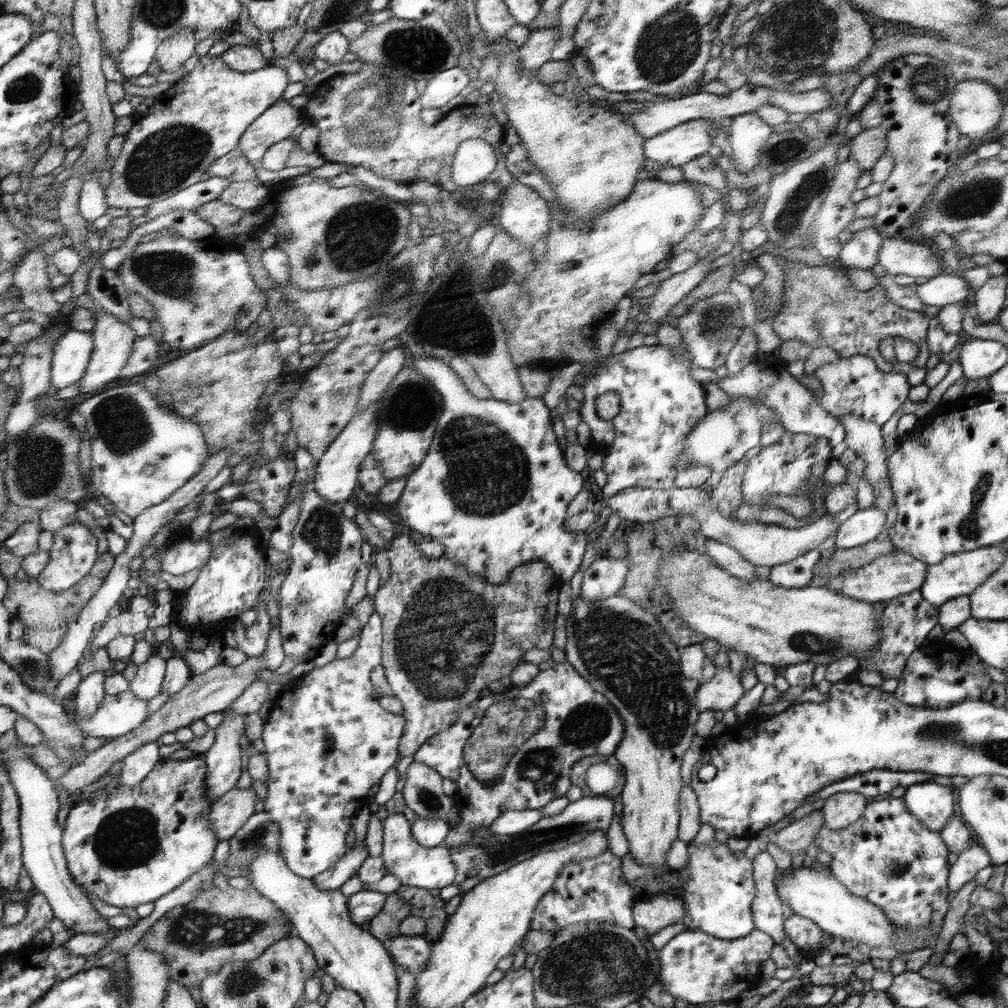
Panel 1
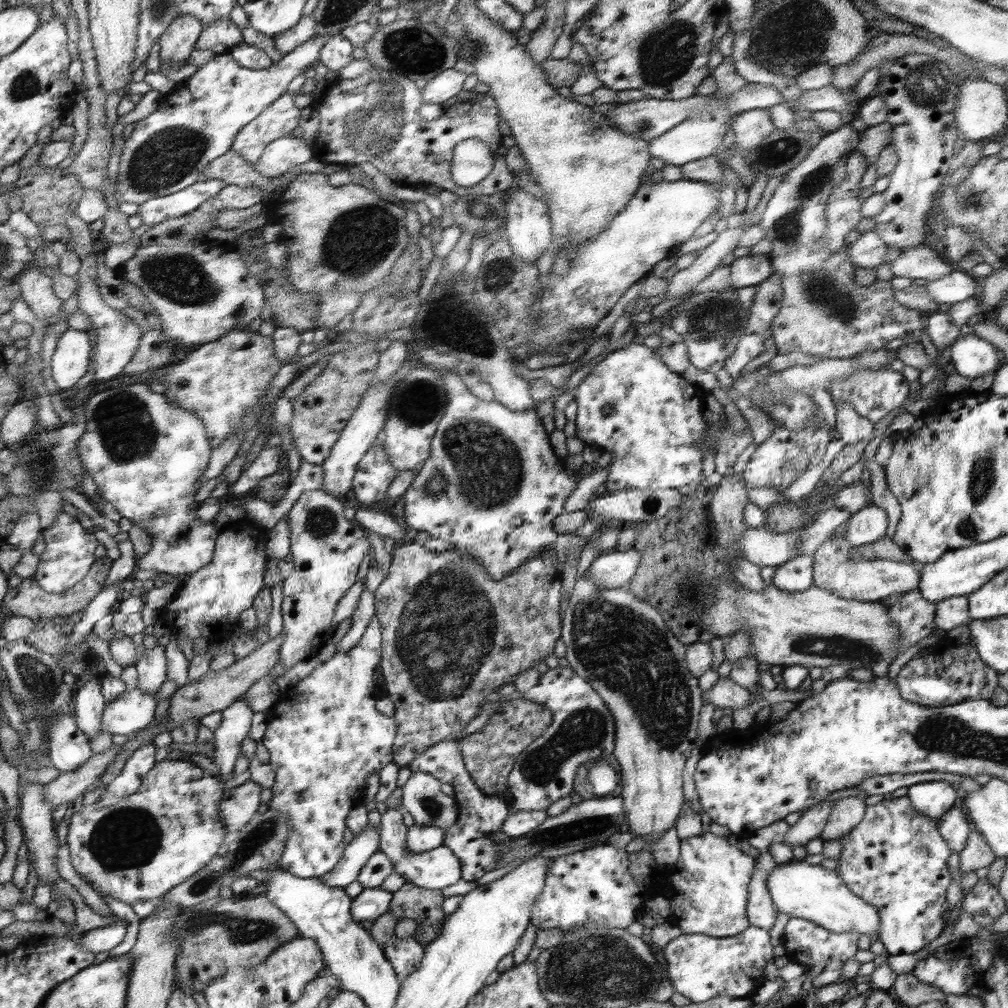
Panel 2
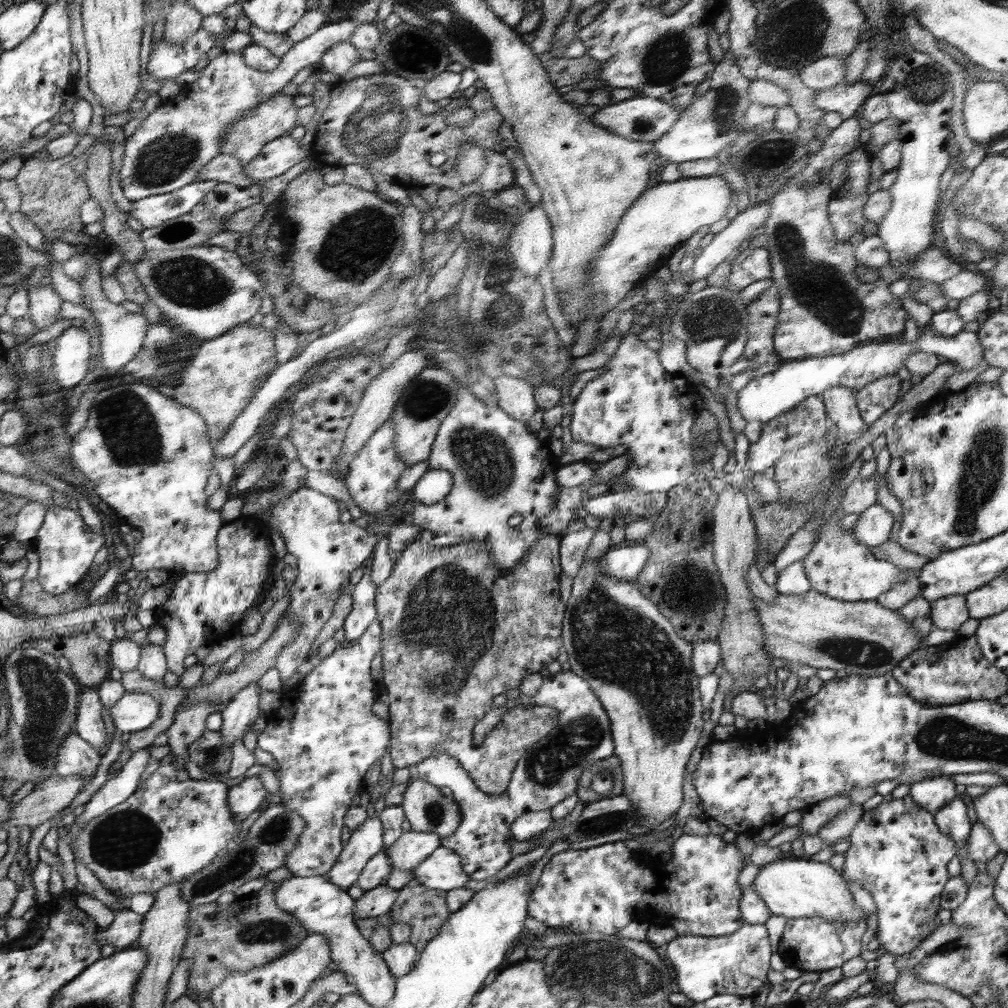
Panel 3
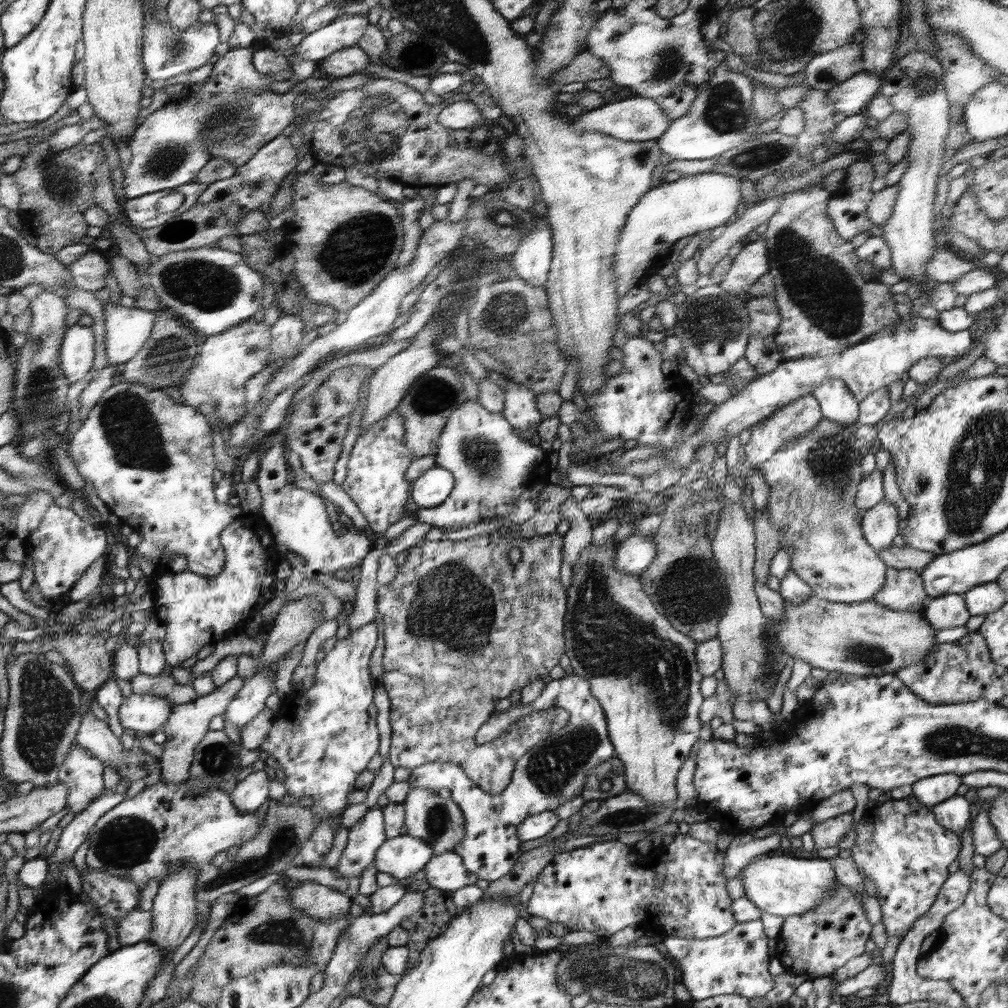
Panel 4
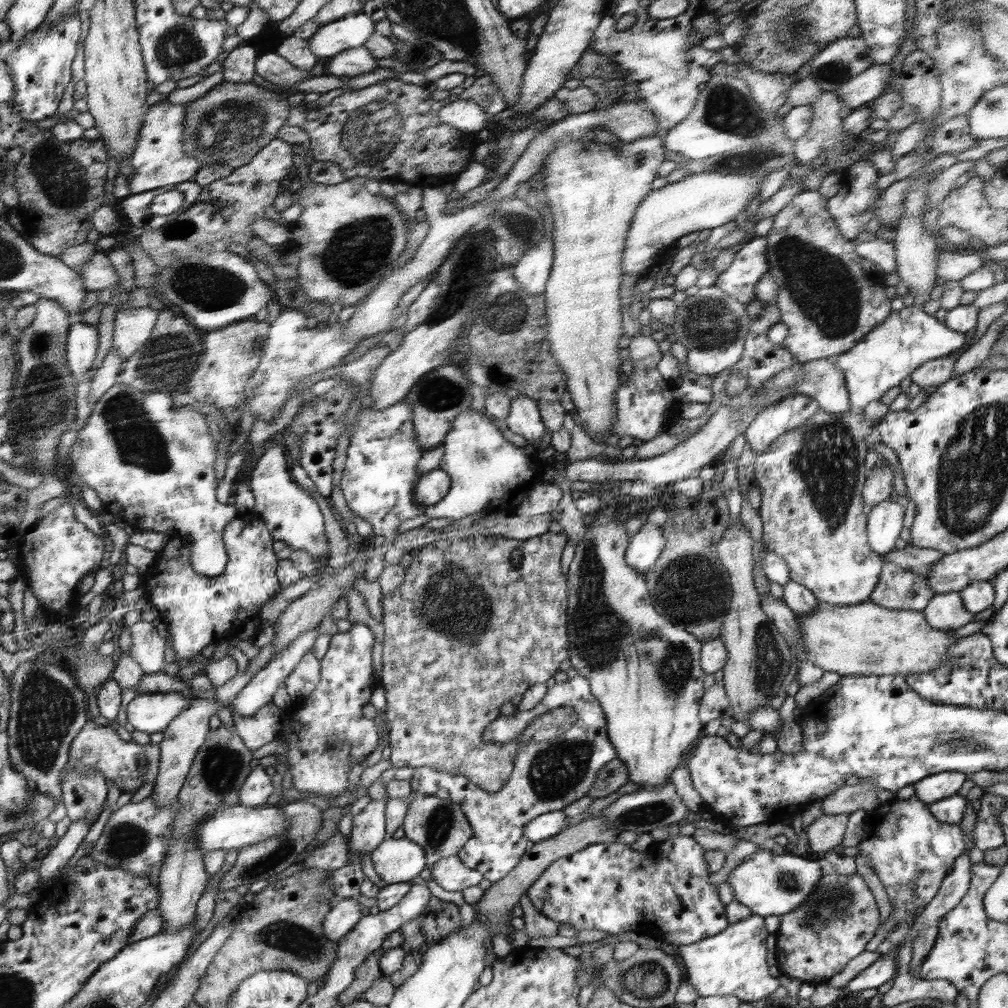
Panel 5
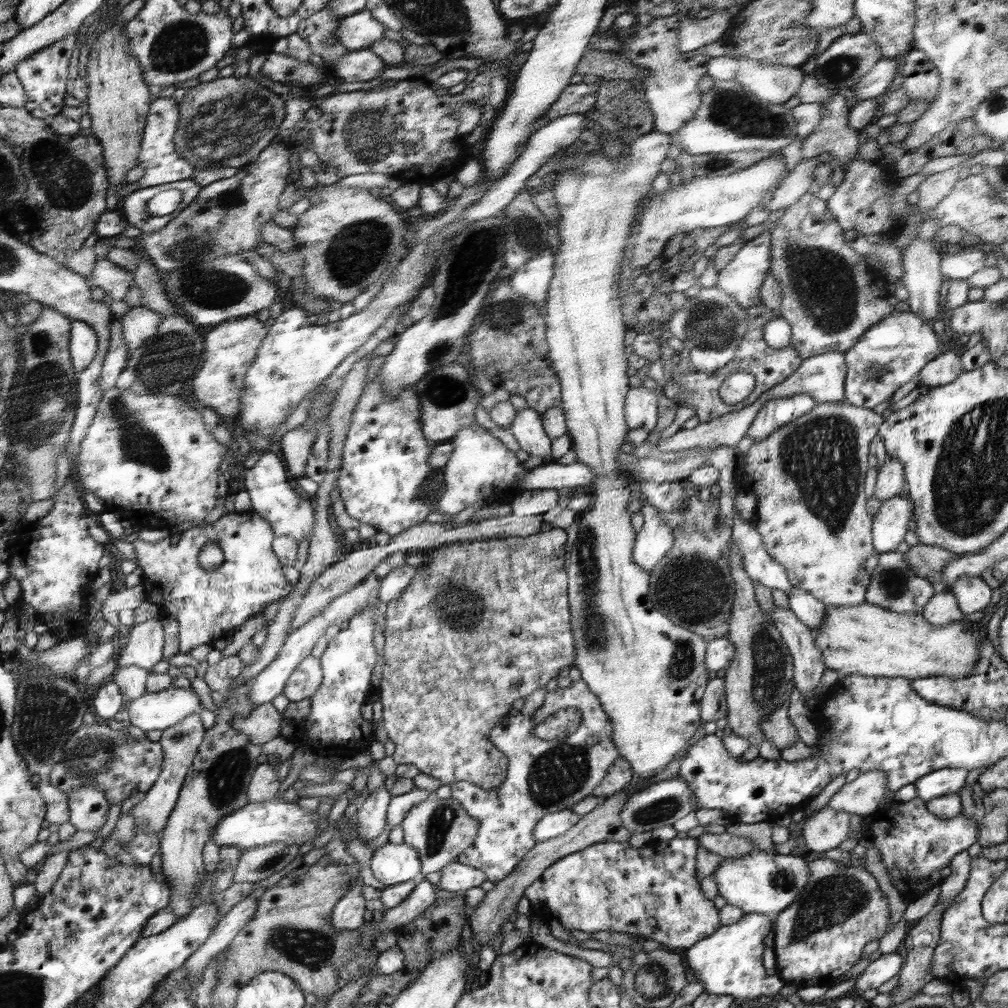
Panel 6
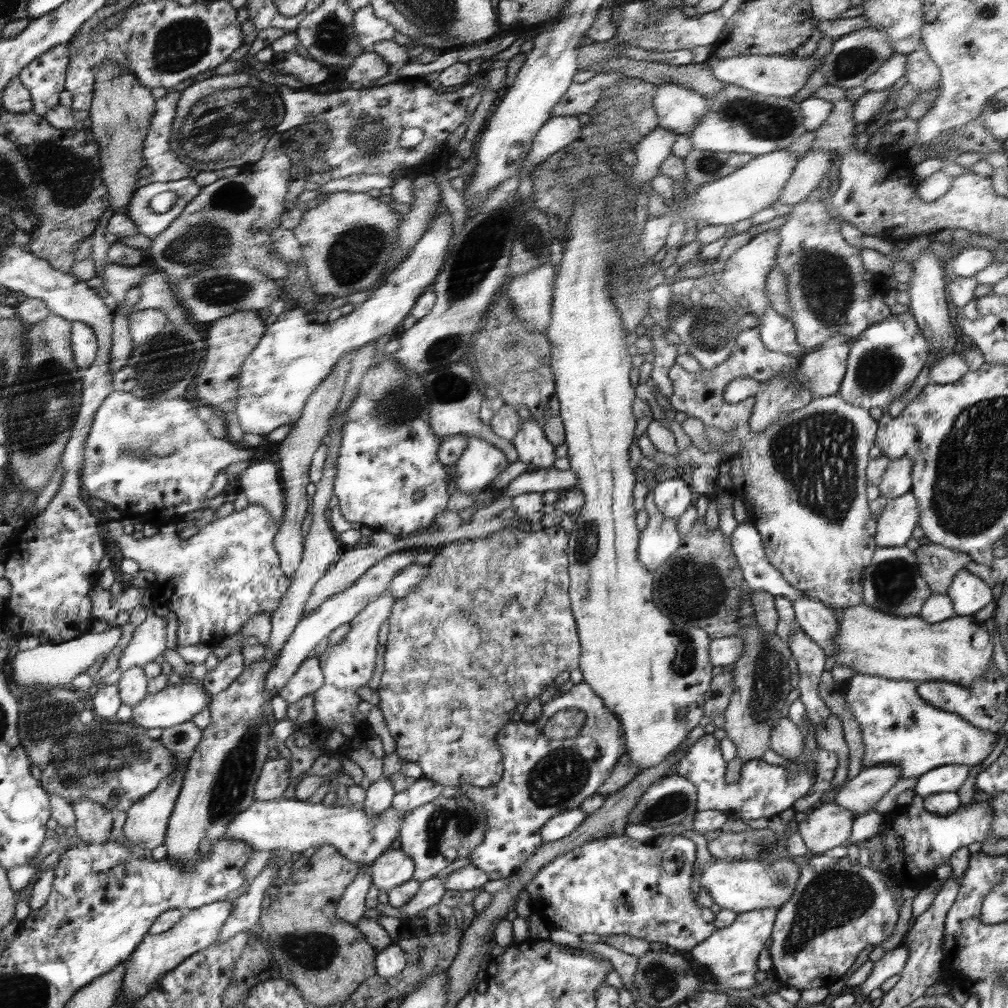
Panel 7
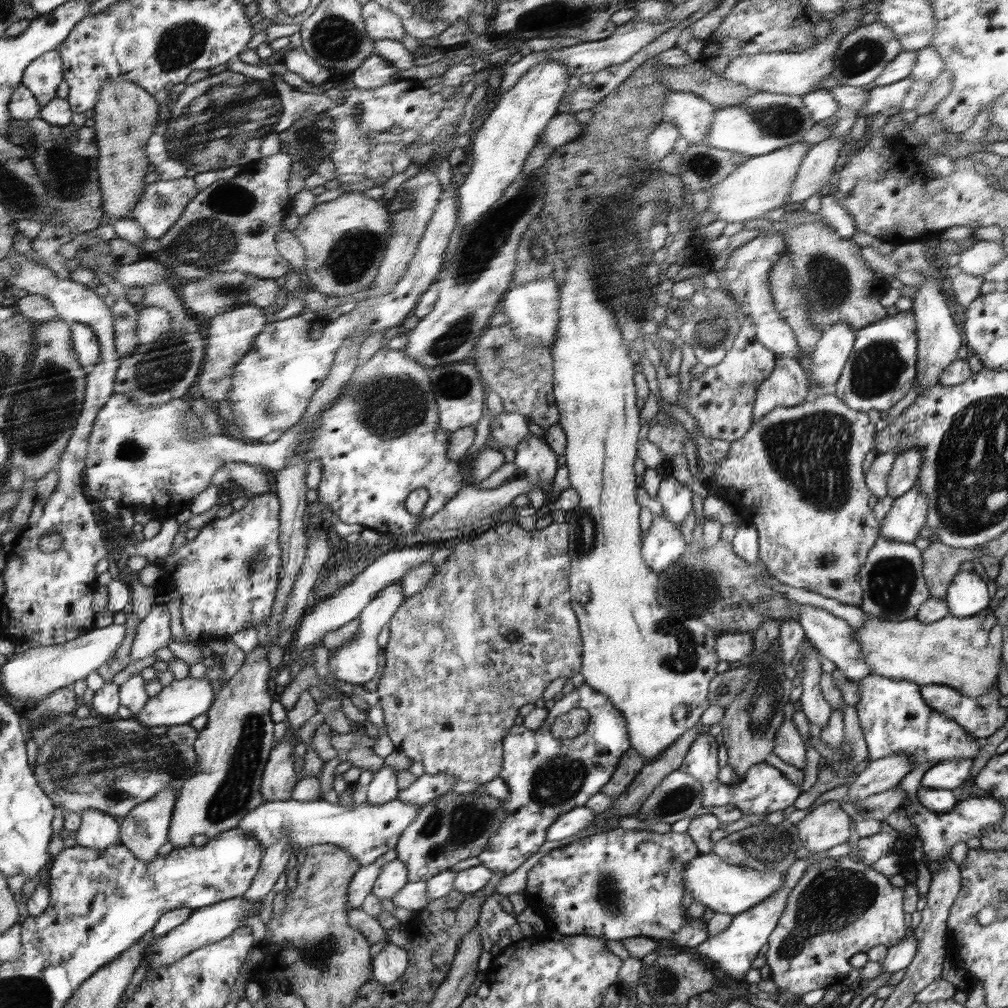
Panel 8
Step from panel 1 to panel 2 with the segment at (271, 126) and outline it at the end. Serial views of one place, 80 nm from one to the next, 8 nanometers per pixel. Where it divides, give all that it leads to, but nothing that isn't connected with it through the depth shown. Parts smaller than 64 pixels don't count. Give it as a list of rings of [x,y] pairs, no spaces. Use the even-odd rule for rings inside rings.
[[[285,93],[236,133],[231,148],[255,165],[266,146],[290,136],[290,132],[298,126],[300,113],[301,109],[294,106],[294,96]]]

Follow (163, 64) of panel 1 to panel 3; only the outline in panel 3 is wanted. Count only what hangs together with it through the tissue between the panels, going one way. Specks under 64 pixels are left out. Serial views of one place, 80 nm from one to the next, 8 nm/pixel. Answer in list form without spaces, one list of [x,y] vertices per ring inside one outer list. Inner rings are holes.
[[[176,2],[166,16],[164,39],[181,45],[202,27],[203,16],[192,10],[188,2]]]

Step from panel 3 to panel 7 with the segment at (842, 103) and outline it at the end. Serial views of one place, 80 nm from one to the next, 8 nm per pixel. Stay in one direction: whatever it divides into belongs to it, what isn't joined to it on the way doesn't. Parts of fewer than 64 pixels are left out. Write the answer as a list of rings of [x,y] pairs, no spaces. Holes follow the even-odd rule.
[[[894,53],[886,62],[880,66],[876,73],[866,79],[862,88],[866,92],[884,92],[888,90],[906,75],[907,69],[907,54]]]

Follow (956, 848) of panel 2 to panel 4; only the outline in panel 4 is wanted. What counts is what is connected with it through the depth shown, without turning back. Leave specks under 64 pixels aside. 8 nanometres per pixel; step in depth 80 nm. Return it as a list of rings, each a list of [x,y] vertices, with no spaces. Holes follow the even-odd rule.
[[[956,795],[935,807],[930,808],[935,819],[948,830],[953,830],[962,836],[966,825],[971,822],[970,802],[962,796]]]

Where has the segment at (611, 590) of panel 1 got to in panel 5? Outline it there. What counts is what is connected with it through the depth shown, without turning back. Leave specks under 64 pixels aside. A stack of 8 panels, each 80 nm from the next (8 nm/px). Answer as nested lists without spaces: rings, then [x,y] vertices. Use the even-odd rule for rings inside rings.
[[[643,522],[643,526],[632,536],[631,544],[628,545],[627,563],[636,571],[646,574],[654,569],[666,546],[667,538],[662,526]]]

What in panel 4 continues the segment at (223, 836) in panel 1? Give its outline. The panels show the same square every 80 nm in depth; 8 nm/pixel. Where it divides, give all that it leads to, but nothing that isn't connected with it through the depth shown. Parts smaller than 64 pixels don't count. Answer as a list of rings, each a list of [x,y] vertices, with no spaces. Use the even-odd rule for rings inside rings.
[[[258,770],[246,776],[233,788],[230,798],[237,809],[245,813],[256,813],[271,798],[266,771]]]

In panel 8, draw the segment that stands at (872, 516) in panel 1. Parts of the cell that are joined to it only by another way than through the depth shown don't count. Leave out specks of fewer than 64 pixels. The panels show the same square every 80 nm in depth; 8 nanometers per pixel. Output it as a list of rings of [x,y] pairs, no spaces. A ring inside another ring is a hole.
[[[916,484],[912,490],[894,499],[890,511],[886,513],[886,516],[879,525],[881,535],[884,535],[886,538],[890,537],[892,540],[897,540],[901,543],[910,544],[919,537],[918,534],[920,534],[920,530],[927,524],[927,514],[928,500],[926,500],[926,496],[918,490],[918,484]]]

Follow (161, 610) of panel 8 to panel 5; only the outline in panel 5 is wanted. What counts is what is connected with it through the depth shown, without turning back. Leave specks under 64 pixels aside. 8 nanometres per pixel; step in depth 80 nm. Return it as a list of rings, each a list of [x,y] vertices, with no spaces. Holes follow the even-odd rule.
[[[138,621],[130,627],[132,646],[129,655],[145,674],[160,673],[163,667],[166,638],[156,629],[157,622]]]

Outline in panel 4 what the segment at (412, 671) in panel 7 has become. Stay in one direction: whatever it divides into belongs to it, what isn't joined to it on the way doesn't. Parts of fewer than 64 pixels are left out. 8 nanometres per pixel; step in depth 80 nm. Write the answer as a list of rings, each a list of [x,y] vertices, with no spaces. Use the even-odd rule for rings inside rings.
[[[491,531],[488,534],[483,533],[461,541],[442,540],[436,534],[418,545],[408,548],[405,552],[407,560],[405,564],[398,568],[398,575],[386,586],[378,586],[377,608],[378,612],[382,614],[382,622],[384,622],[382,636],[384,636],[385,642],[382,659],[384,672],[379,684],[382,684],[387,690],[391,703],[389,717],[392,732],[389,755],[392,766],[412,770],[427,764],[427,762],[452,762],[452,764],[460,765],[478,787],[483,787],[485,791],[492,794],[500,794],[511,781],[517,760],[531,746],[534,746],[539,741],[547,740],[552,733],[560,732],[560,730],[546,730],[546,736],[542,736],[542,738],[516,738],[516,744],[512,744],[510,738],[502,740],[500,744],[498,744],[498,740],[479,741],[477,738],[479,729],[493,716],[496,700],[508,698],[514,690],[518,690],[518,686],[525,688],[528,682],[544,678],[554,666],[558,666],[558,662],[560,662],[560,658],[564,654],[564,614],[566,614],[566,604],[568,602],[566,602],[566,590],[564,590],[564,586],[560,582],[562,544],[565,544],[565,538],[562,538],[560,533],[557,532],[549,535],[536,535],[530,538],[520,536],[509,539],[503,537],[502,534]],[[514,547],[520,547],[523,551],[522,559],[515,566],[509,561],[509,552]]]

